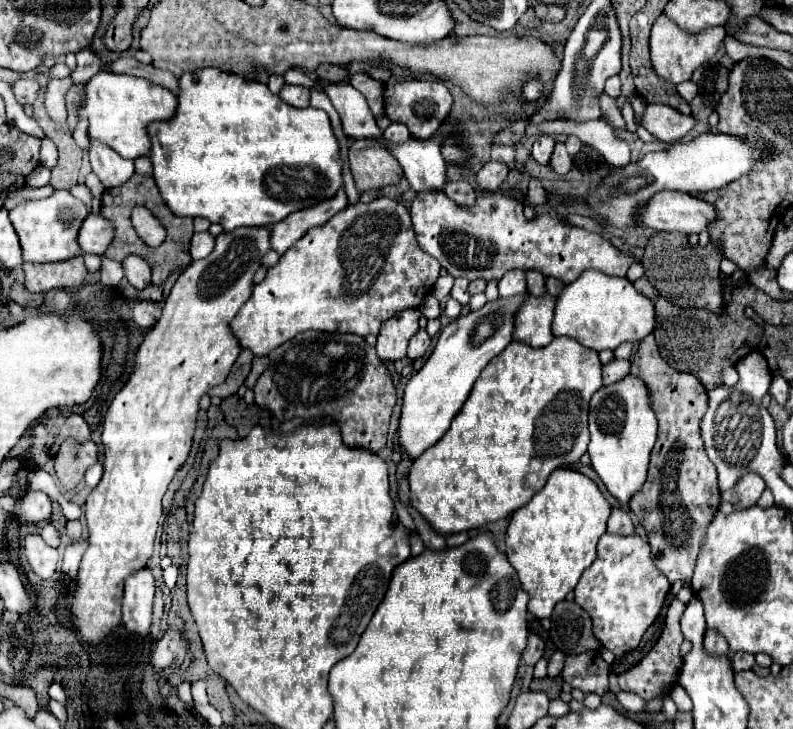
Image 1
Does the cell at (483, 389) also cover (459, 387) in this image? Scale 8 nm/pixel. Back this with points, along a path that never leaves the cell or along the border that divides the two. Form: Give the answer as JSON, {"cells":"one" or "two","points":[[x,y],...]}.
{"cells":"two","points":[[440,438],[446,434],[452,420],[462,409],[478,376],[488,365],[488,362],[499,356],[504,351],[504,348],[507,348],[512,343]]}

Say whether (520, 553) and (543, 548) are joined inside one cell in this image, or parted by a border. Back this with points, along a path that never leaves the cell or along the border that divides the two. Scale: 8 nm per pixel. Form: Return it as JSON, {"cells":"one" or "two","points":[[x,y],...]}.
{"cells":"one","points":[[532,553]]}

